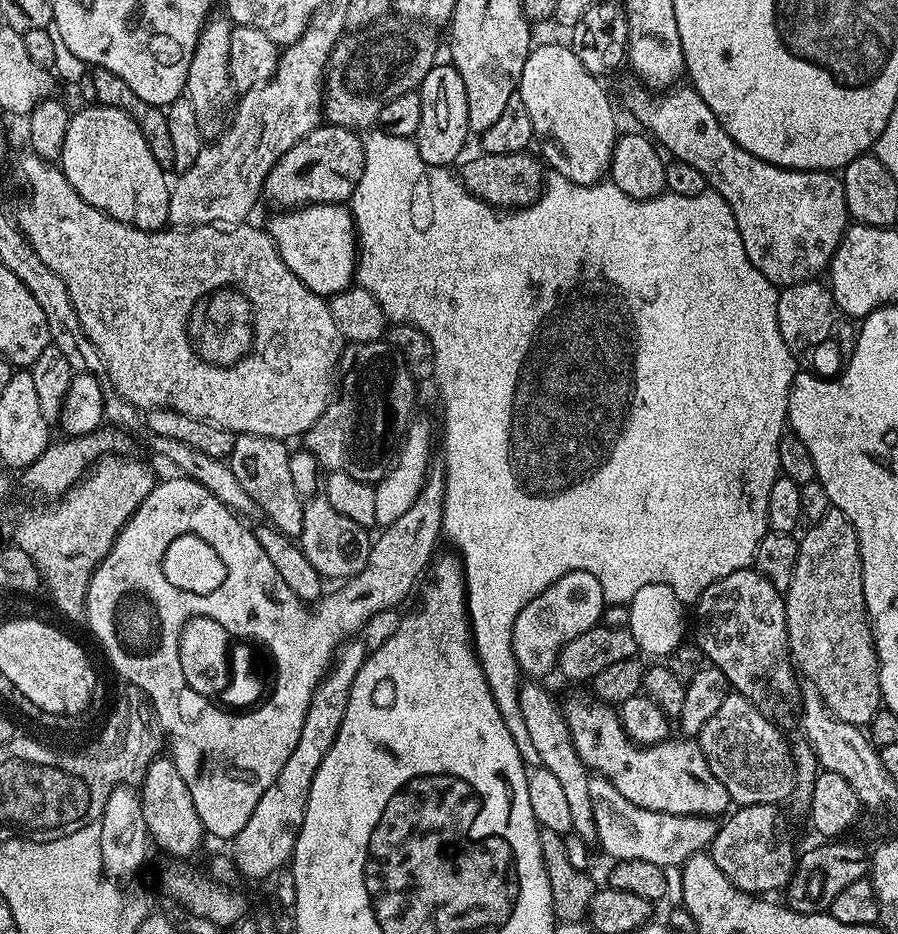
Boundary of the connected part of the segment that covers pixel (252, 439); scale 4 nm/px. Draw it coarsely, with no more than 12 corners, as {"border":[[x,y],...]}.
{"border":[[239,434],[226,457],[282,534],[302,534],[302,498],[283,440]]}

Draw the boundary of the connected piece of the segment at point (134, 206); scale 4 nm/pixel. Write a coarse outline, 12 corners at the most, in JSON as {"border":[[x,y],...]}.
{"border":[[81,107],[58,166],[90,206],[168,224],[170,180],[117,108]]}

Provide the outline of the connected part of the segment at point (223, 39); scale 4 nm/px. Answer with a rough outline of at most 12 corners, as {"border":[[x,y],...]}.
{"border":[[209,16],[191,58],[185,95],[199,136],[216,140],[235,101],[231,21]]}

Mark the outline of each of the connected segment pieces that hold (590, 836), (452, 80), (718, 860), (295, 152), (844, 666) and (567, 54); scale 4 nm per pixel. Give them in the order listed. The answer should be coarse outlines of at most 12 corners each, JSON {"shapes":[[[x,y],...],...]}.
{"shapes":[[[540,682],[520,685],[539,767],[564,787],[572,832],[595,841],[590,769],[564,709]],[[438,62],[418,91],[422,162],[448,168],[470,139],[466,86]],[[775,804],[717,827],[714,866],[744,892],[787,889],[798,852]],[[324,122],[282,154],[262,196],[280,210],[351,201],[363,139]],[[858,534],[799,537],[790,656],[842,722],[882,708]],[[564,44],[522,66],[539,155],[575,184],[605,179],[616,112]]]}

